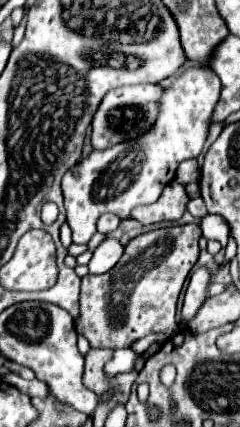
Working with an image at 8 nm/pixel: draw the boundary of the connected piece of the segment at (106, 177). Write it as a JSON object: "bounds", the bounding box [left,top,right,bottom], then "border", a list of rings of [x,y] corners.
{"bounds":[62,68,220,244],"border":[[[190,68],[186,70],[172,86],[166,88],[164,98],[160,100],[160,118],[156,126],[138,138],[136,142],[124,142],[120,146],[110,146],[108,150],[92,150],[92,154],[80,160],[74,168],[70,168],[62,178],[64,204],[68,210],[68,226],[72,228],[72,238],[76,244],[88,244],[92,234],[96,232],[96,220],[106,214],[118,214],[120,218],[128,218],[130,210],[140,204],[150,204],[160,196],[160,190],[174,180],[176,168],[186,158],[198,158],[208,138],[208,128],[212,120],[212,112],[220,98],[220,78],[208,68]]]}

